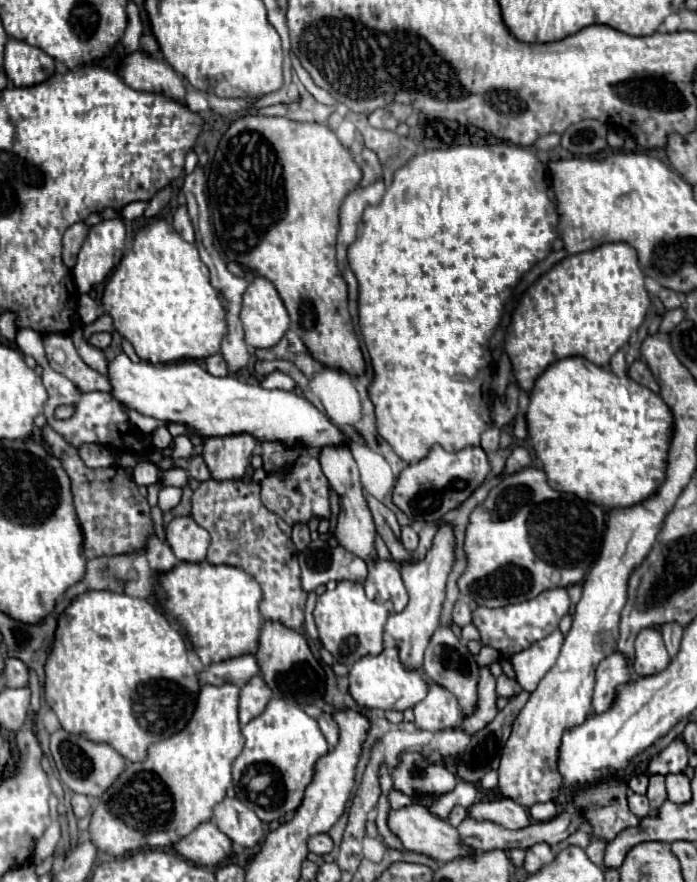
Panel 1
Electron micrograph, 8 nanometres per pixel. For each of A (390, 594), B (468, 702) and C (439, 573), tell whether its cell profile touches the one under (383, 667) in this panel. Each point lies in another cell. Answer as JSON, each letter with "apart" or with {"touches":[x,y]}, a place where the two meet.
{"A":"apart","B":{"touches":[424,674]},"C":{"touches":[402,662]}}

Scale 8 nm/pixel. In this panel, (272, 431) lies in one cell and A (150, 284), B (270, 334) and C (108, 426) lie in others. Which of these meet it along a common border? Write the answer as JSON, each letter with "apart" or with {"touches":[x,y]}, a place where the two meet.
{"A":{"touches":[171,361]},"B":"apart","C":{"touches":[116,400]}}

